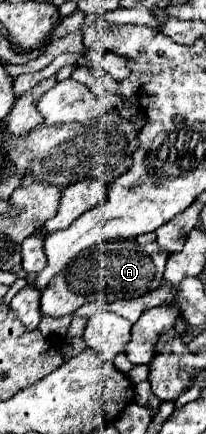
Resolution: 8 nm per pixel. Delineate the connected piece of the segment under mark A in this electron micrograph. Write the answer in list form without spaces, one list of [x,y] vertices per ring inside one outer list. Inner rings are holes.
[[[134,240],[102,242],[90,250],[84,250],[74,260],[70,260],[64,270],[42,290],[40,312],[44,316],[66,316],[76,308],[90,304],[94,300],[114,302],[138,298],[162,284],[162,272],[168,252],[160,250],[156,244],[140,246]]]

